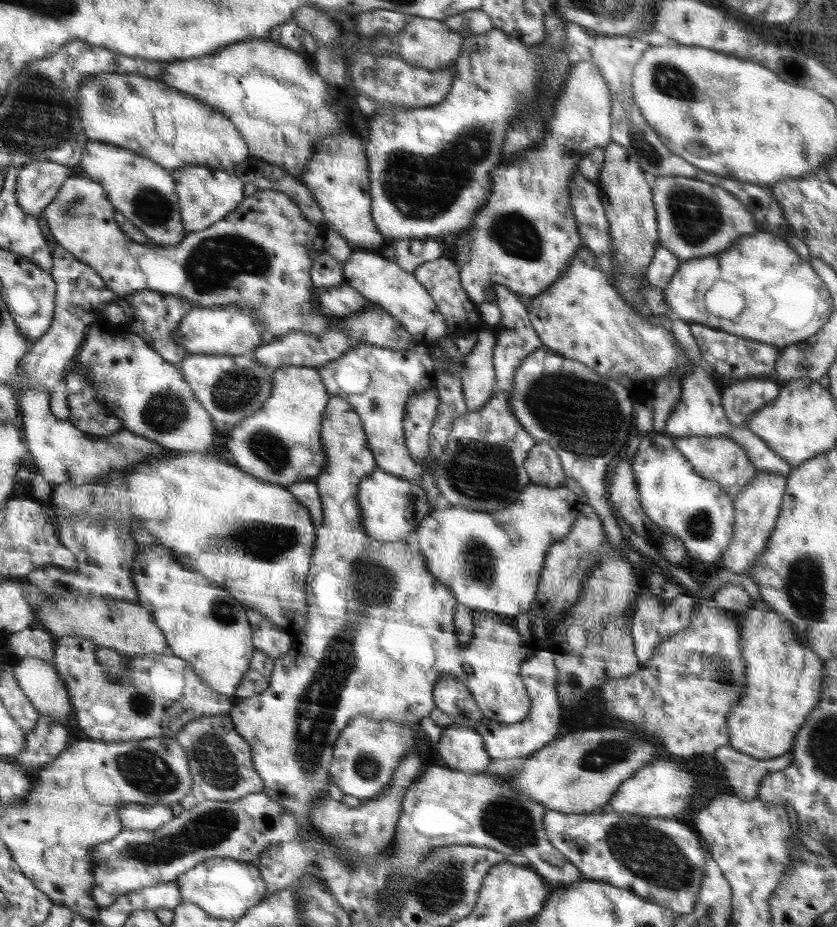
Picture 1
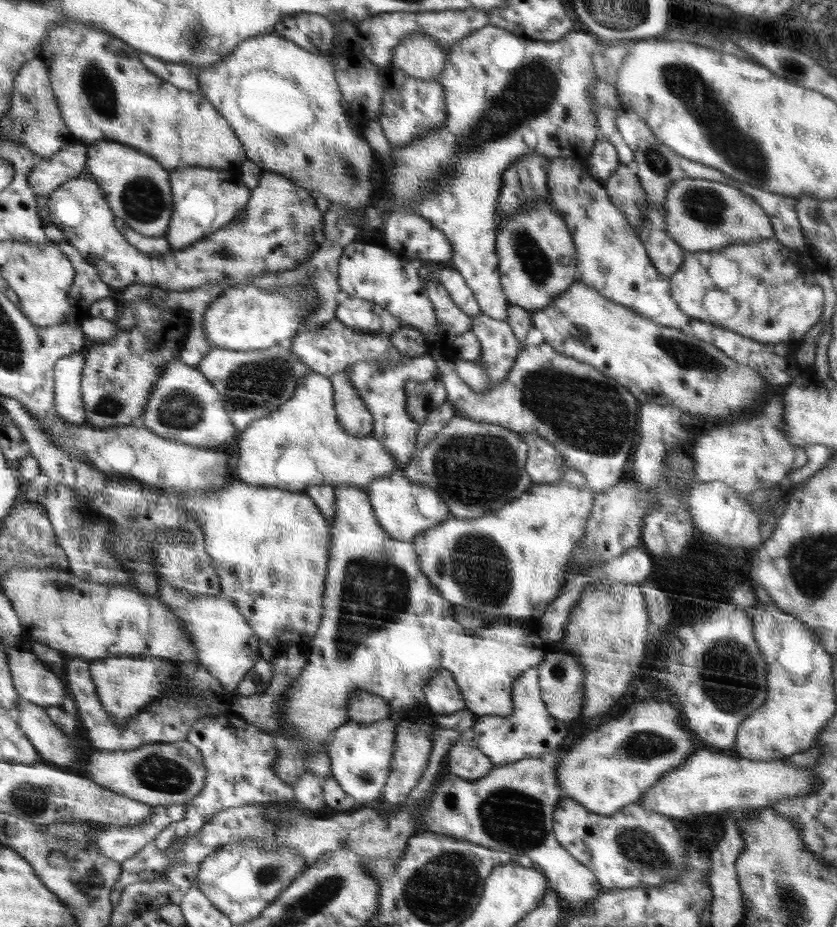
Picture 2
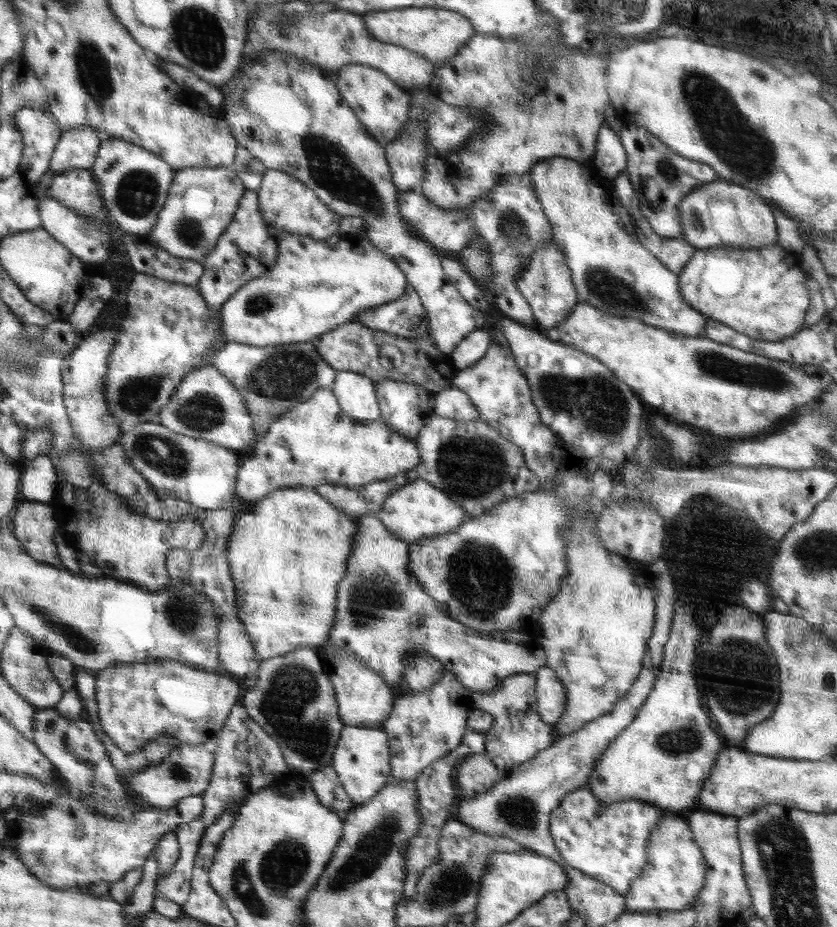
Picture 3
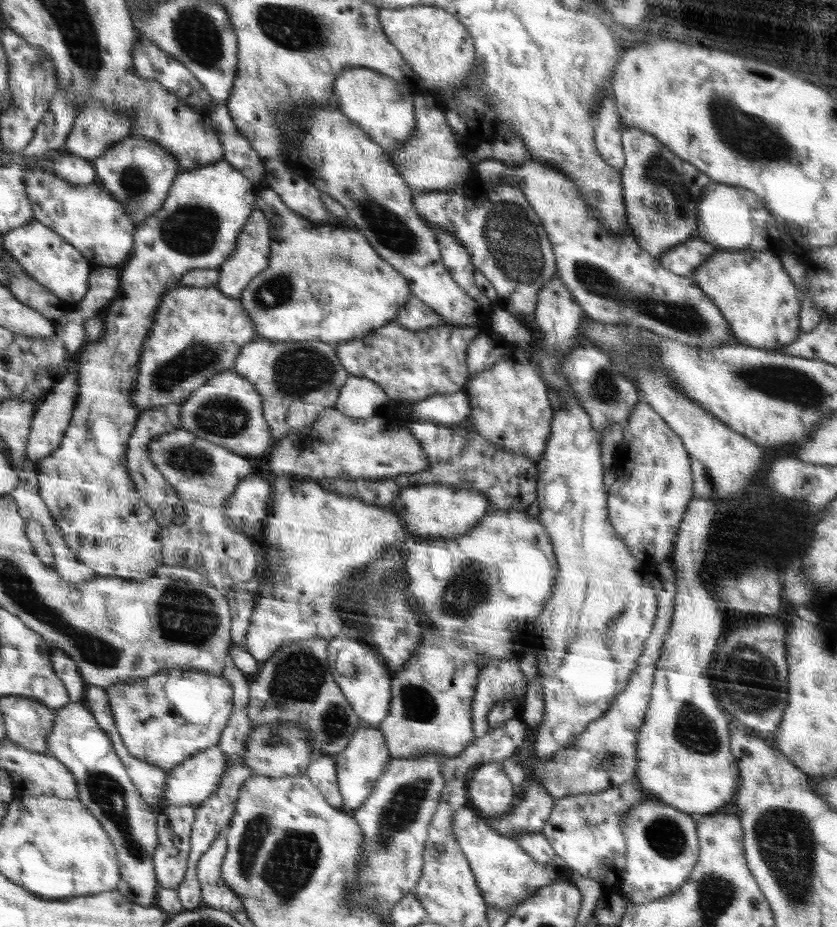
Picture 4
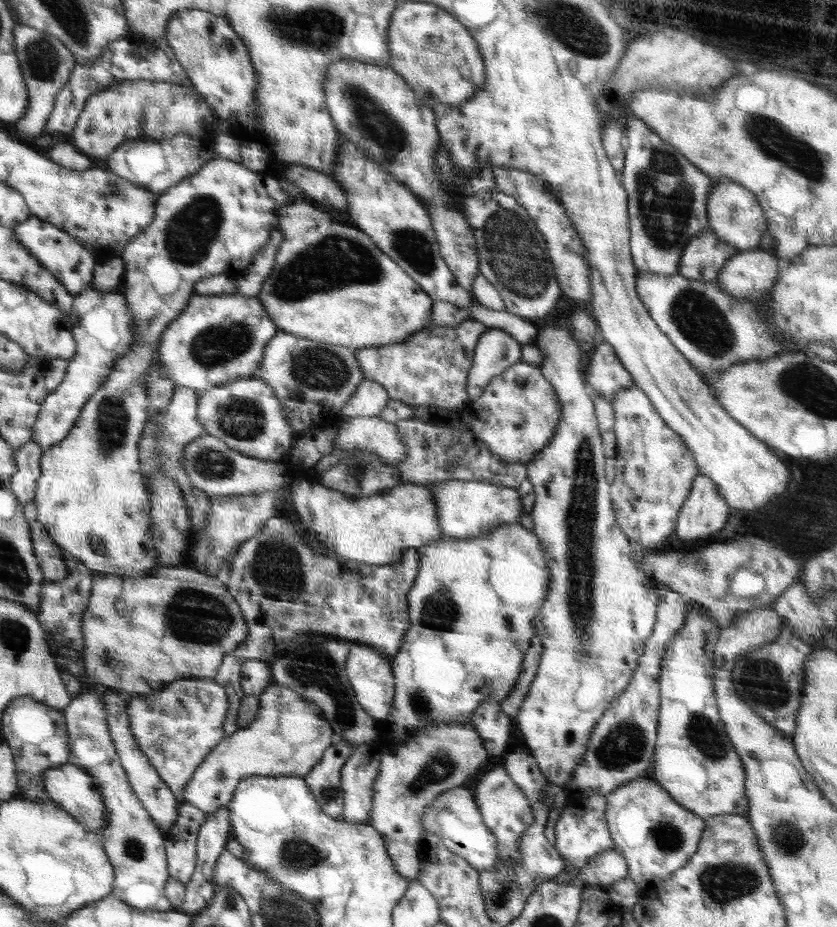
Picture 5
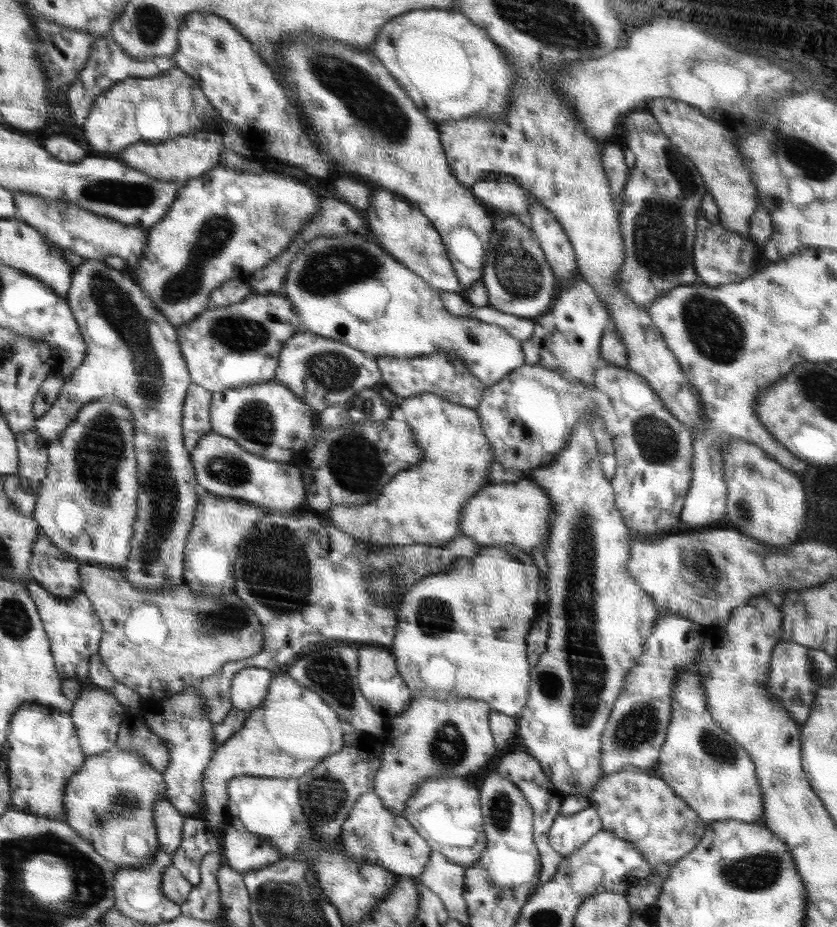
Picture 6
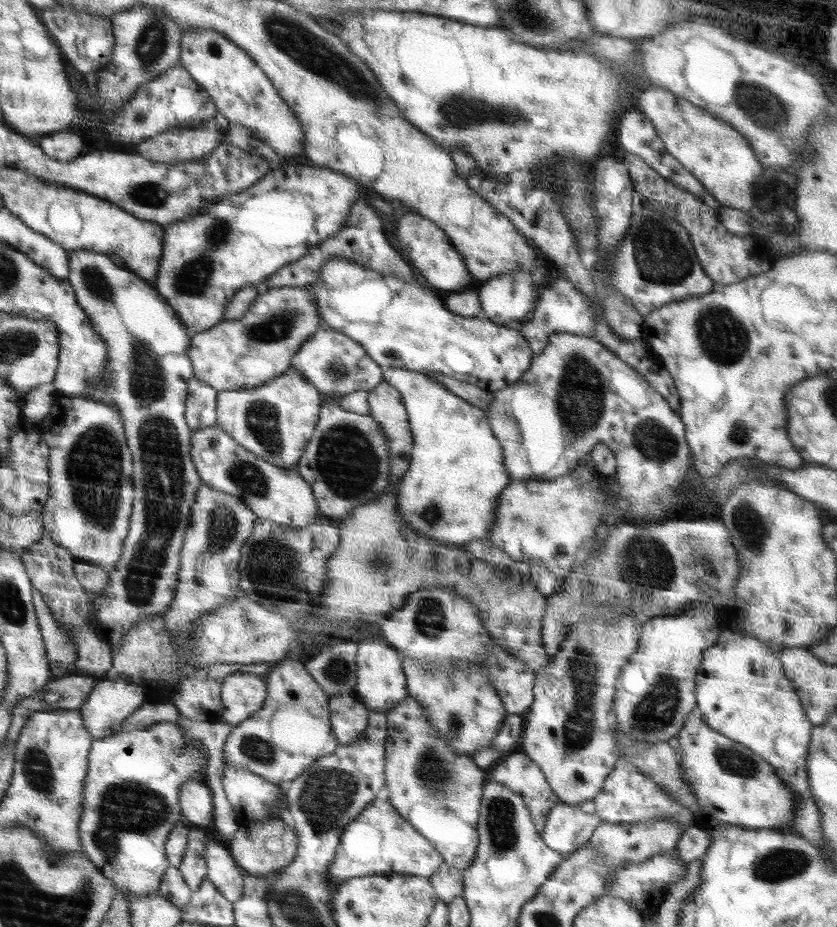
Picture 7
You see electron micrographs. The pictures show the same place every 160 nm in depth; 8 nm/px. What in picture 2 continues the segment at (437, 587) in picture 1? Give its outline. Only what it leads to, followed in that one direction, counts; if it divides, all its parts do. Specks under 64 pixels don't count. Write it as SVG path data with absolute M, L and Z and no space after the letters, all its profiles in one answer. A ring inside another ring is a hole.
M346 372L330 377L334 385L335 408L342 427L352 436L370 436L374 431L374 415L362 395L351 384ZM340 485L336 487L336 507L337 515L329 528L331 536L329 557L327 562L327 571L325 574L325 585L322 597L323 606L323 618L320 623L318 632L314 638L314 642L310 643L308 650L302 650L302 654L306 655L307 663L301 668L300 674L296 677L296 680L289 686L289 689L285 692L287 701L285 702L286 710L284 710L284 725L288 727L288 731L296 732L296 738L288 738L284 734L271 734L275 738L276 748L280 750L279 759L275 760L276 773L279 774L280 780L284 781L287 785L293 786L295 781L299 779L301 775L307 772L307 764L305 763L304 751L310 749L318 749L322 745L327 746L331 740L332 732L343 726L350 721L350 714L348 708L350 707L352 696L356 692L374 692L378 696L382 696L387 704L392 706L392 712L396 712L398 717L401 716L413 716L414 714L426 713L429 711L427 705L426 694L423 692L423 688L427 686L427 682L439 671L441 668L449 670L453 674L453 679L459 685L459 689L462 692L463 698L466 700L466 708L472 713L478 715L493 715L500 717L508 717L512 714L512 708L514 708L514 684L515 680L523 674L524 671L538 666L544 662L545 656L548 654L548 649L541 646L539 643L533 640L532 633L528 630L515 626L514 624L498 622L498 624L481 624L480 630L471 632L461 625L456 616L454 615L454 606L451 601L448 601L442 593L428 580L427 575L422 571L420 565L420 559L418 553L415 551L415 545L403 540L396 540L388 535L383 525L379 524L377 517L375 516L374 506L370 501L370 496L366 489L360 486L354 485Z

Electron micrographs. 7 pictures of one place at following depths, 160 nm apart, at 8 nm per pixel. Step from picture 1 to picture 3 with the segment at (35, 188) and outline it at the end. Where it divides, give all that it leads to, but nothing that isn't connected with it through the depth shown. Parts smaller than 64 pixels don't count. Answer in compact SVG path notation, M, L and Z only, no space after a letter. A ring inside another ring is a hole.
M93 126L63 131L51 156L49 171L54 175L71 168L90 169L98 156L105 136Z

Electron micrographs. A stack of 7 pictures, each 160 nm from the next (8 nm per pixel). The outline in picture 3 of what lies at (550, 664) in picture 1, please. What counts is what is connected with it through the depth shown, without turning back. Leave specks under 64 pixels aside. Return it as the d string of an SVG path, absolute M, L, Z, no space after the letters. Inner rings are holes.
M518 673L504 679L495 690L491 690L491 692L475 692L475 694L472 694L470 697L472 708L488 712L494 717L492 728L484 733L486 734L484 751L486 751L485 755L491 759L498 770L504 770L507 774L509 774L516 765L532 760L538 752L548 749L556 742L556 738L553 736L553 726L544 724L544 722L538 718L538 713L536 713L537 698L535 686L536 681L533 673Z

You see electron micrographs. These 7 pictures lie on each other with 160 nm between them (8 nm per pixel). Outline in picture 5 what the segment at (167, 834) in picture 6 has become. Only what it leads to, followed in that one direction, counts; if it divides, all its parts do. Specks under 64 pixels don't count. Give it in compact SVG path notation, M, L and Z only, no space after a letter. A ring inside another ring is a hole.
M103 693L104 701L106 701L107 712L109 714L109 726L111 728L111 737L114 740L116 753L119 754L119 759L127 774L128 781L135 795L139 797L143 807L151 813L152 820L162 830L164 837L172 827L175 826L179 816L179 805L181 801L171 792L167 782L159 776L158 770L150 763L148 754L140 751L140 744L136 741L136 736L131 728L131 716L127 708L127 701L116 693Z

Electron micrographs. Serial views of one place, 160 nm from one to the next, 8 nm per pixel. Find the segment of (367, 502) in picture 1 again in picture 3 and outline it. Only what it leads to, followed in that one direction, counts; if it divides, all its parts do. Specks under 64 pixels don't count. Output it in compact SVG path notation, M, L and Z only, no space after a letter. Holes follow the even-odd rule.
M415 480L392 491L376 515L396 537L411 545L425 537L456 530L469 518L467 514L464 506L443 489L436 488L426 480Z

